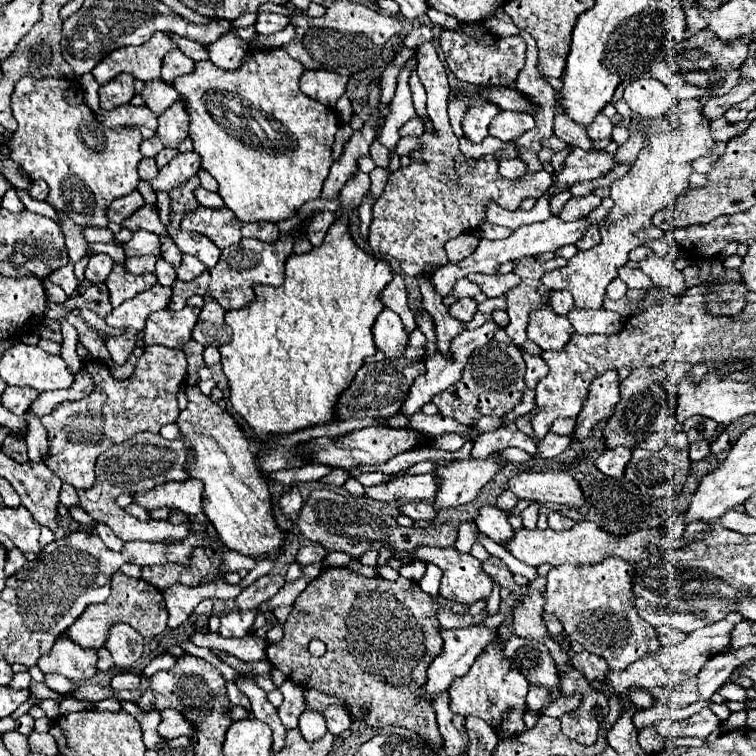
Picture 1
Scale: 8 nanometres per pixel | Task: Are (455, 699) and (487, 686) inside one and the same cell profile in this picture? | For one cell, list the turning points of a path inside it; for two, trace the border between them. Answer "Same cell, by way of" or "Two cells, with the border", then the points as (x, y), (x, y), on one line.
Same cell, by way of (470, 686)

